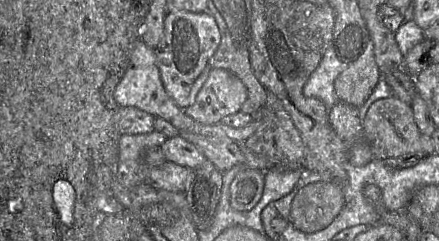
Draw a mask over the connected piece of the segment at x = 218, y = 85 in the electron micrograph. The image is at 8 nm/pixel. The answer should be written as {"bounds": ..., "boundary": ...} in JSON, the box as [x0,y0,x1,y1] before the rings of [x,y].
{"bounds":[184,67,248,125],"boundary":[[[213,67],[207,80],[199,91],[195,103],[184,109],[187,116],[204,125],[216,125],[224,117],[241,111],[241,106],[248,96],[244,83],[232,72]]]}

